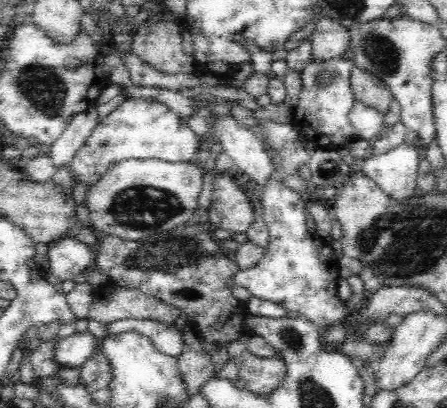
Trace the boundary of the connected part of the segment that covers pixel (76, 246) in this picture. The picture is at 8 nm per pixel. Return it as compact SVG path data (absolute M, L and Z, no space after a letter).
M64 237L48 247L48 272L62 282L78 280L93 257L93 250L88 244L82 240Z

